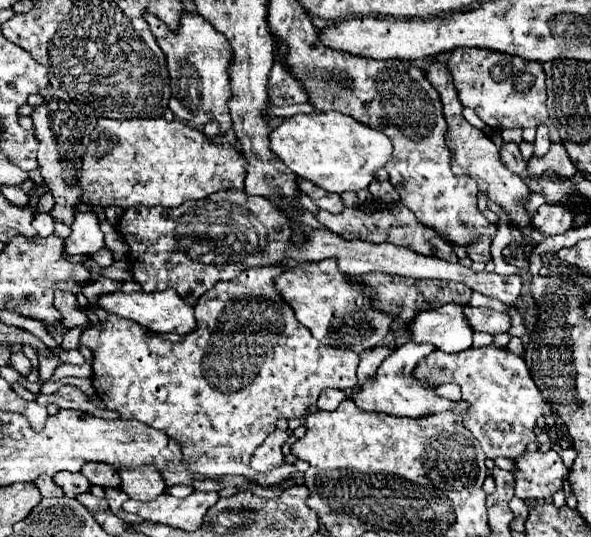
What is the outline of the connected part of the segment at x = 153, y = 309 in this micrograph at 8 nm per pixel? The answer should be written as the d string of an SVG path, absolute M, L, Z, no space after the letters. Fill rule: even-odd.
M174 289L166 291L154 291L154 293L144 293L144 291L132 291L132 293L108 293L98 297L98 305L110 313L134 319L136 323L158 331L158 333L180 333L188 335L196 329L196 317L194 317L194 307L188 305Z

